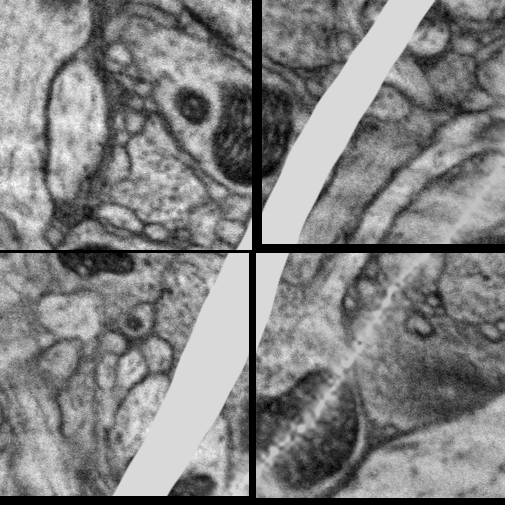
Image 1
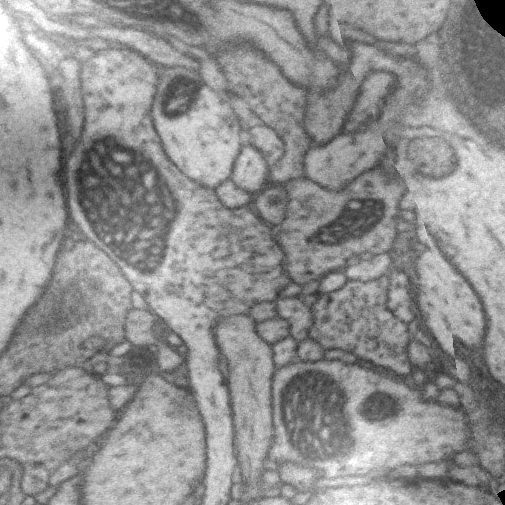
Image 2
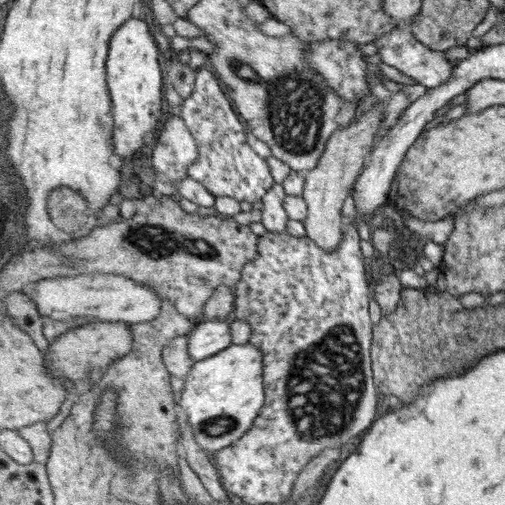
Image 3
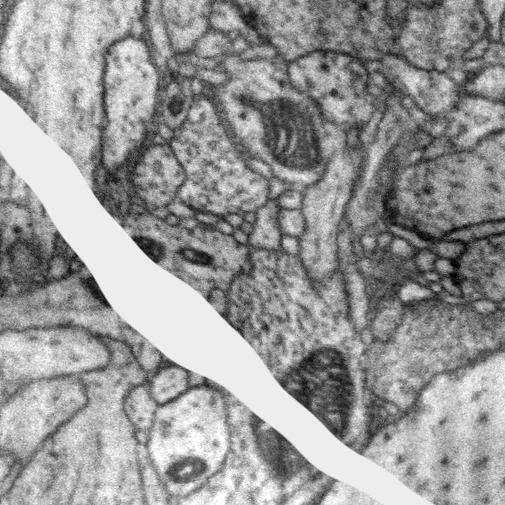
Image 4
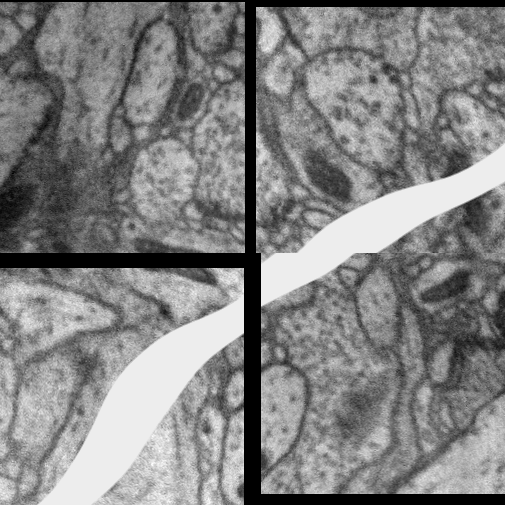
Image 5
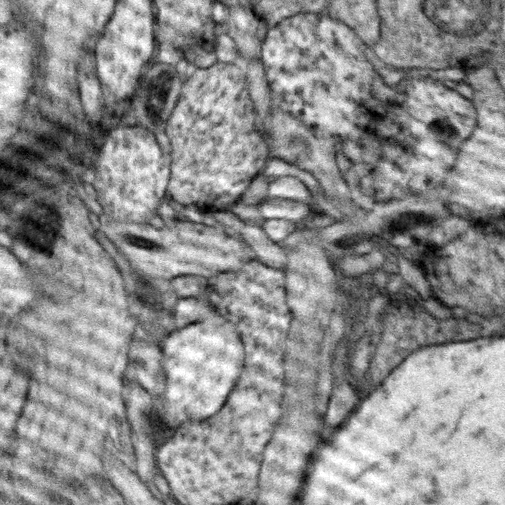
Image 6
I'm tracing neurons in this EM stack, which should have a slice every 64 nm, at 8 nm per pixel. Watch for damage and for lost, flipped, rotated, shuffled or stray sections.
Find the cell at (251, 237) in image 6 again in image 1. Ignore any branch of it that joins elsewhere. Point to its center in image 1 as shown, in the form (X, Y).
(204, 227)

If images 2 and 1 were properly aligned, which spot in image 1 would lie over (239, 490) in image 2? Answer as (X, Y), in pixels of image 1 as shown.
(410, 149)

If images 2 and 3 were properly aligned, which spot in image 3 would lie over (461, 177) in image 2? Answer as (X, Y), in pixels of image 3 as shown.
(54, 177)

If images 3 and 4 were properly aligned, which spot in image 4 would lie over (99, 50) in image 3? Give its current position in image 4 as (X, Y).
(96, 65)

